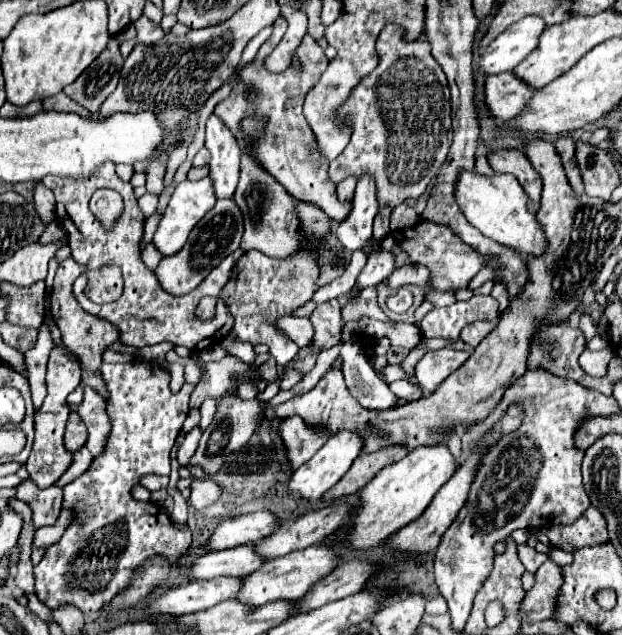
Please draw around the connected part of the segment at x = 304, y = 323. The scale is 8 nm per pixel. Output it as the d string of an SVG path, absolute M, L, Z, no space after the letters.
M288 316L288 318L280 320L280 328L284 328L284 332L288 332L288 336L292 336L292 340L294 340L300 348L312 342L312 336L314 336L314 326L312 326L310 318Z

